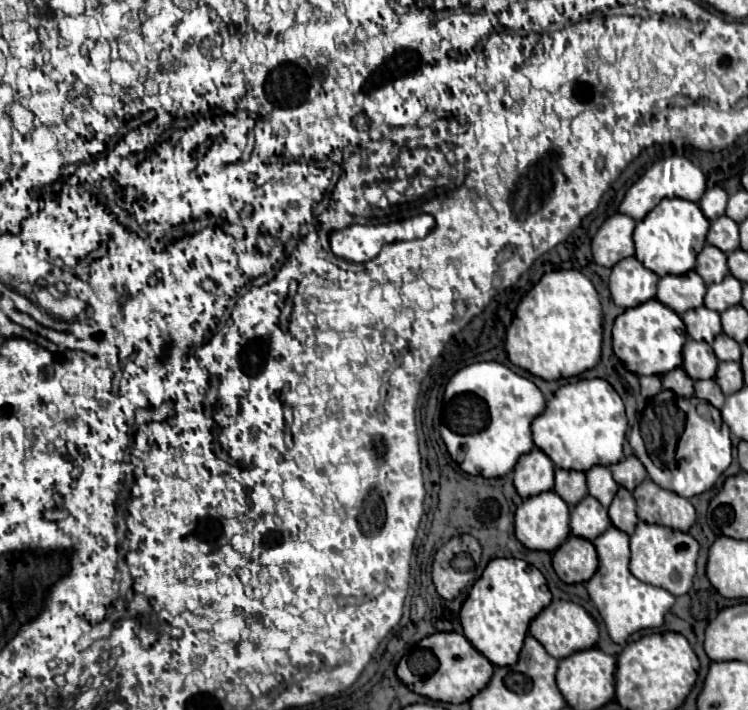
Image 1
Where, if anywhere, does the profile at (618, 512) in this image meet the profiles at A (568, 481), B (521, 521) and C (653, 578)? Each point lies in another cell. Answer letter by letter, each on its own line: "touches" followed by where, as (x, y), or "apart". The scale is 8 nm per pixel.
A: apart
B: apart
C: touches (634, 528)

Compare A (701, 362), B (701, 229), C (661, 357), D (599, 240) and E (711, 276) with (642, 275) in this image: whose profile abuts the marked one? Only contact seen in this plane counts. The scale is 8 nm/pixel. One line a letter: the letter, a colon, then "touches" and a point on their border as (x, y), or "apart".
A: apart
B: touches (646, 267)
C: touches (640, 304)
D: touches (620, 260)
E: apart

